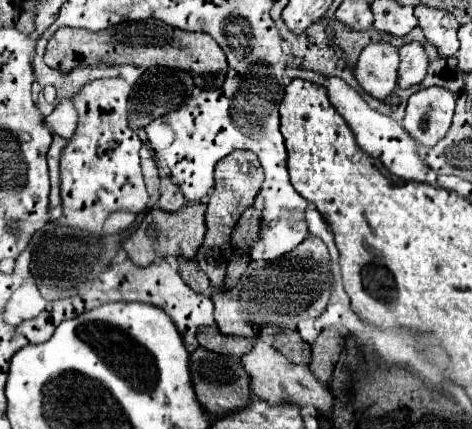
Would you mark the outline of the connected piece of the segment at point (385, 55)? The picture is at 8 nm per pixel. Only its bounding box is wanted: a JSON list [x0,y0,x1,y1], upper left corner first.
[354,43,400,99]

